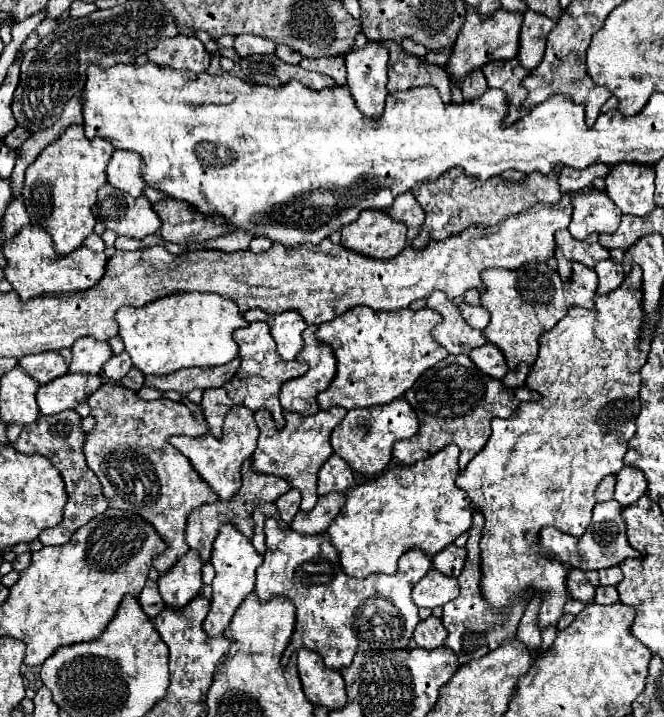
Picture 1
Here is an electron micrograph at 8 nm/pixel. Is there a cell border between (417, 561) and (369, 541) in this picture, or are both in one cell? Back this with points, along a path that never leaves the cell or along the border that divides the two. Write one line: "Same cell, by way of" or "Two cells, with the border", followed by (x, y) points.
Two cells, with the border (354, 578), (363, 579), (376, 573), (393, 575), (397, 571), (400, 557), (405, 552), (411, 550), (411, 548), (421, 548), (423, 552), (432, 557)

